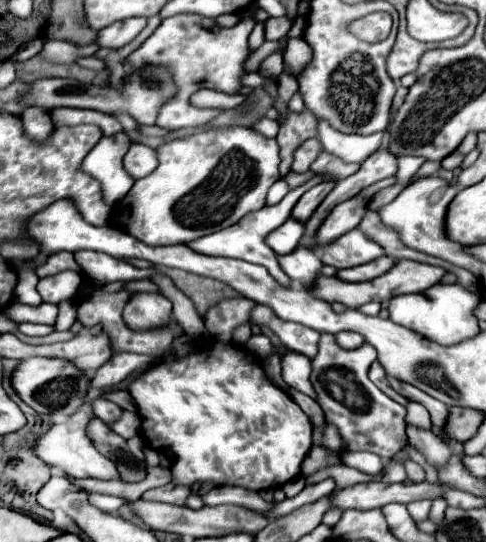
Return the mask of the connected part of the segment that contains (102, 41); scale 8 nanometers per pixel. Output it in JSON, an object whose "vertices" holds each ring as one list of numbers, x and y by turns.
{"vertices":[[133,17,133,19,125,19,125,21,117,21,105,29,99,31,99,39,97,43,101,47,113,47,119,49,123,45,127,45,129,41,133,41,147,25,145,17]]}

